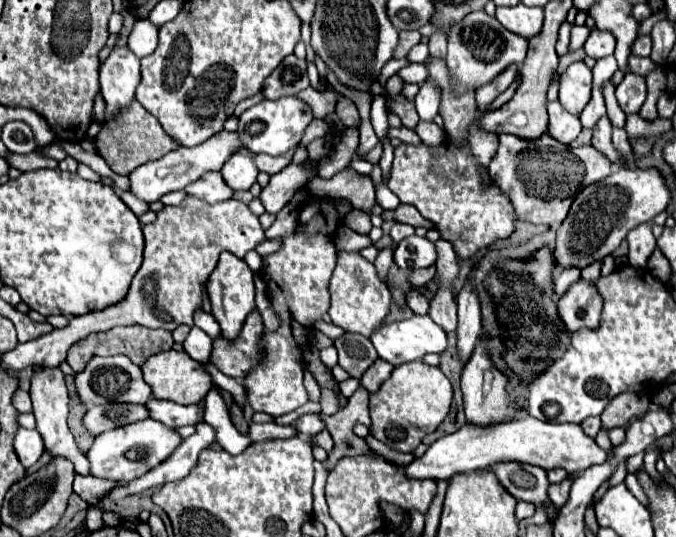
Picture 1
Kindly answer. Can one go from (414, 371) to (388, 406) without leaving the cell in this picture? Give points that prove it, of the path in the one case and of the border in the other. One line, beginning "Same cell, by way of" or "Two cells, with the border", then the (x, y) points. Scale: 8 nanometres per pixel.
Same cell, by way of (398, 387)

